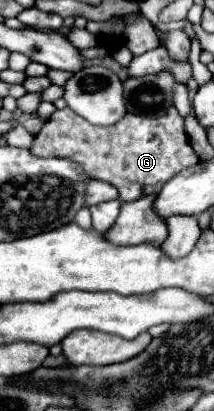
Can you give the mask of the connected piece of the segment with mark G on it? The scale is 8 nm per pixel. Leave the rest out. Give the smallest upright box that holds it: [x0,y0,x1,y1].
[31,107,197,201]

